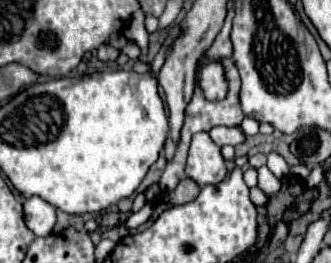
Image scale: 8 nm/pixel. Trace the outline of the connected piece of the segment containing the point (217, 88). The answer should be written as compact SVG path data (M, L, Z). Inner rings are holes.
M209 61L201 69L199 85L201 85L201 89L203 89L203 93L205 93L207 99L211 99L211 101L223 99L225 93L227 93L227 79L225 79L225 71L223 71L221 63Z

